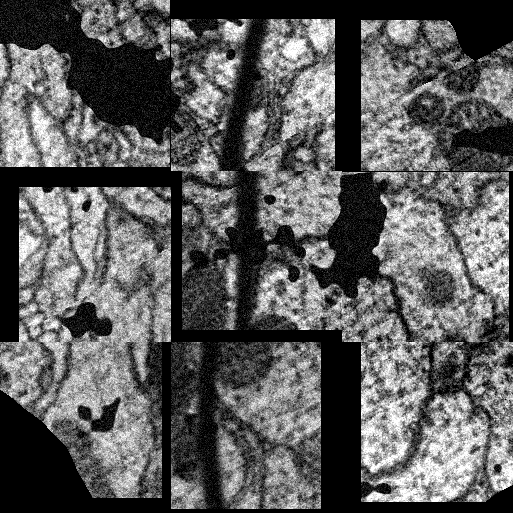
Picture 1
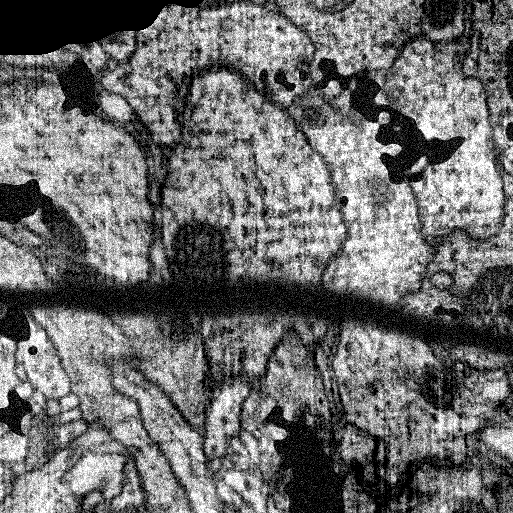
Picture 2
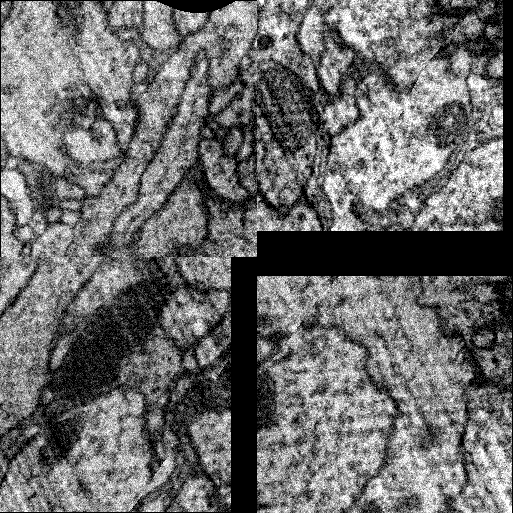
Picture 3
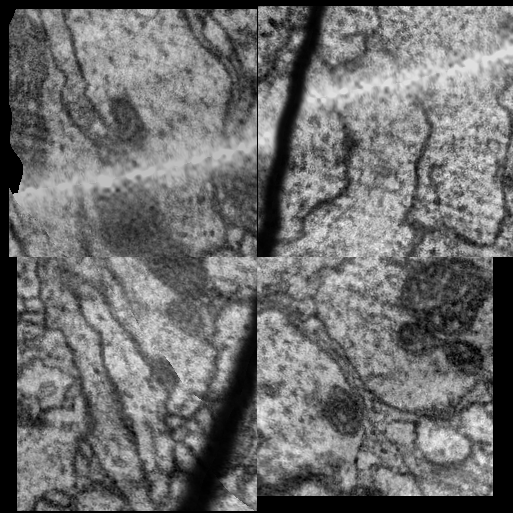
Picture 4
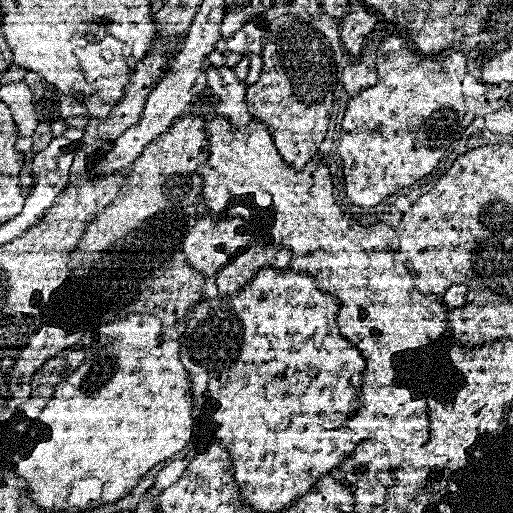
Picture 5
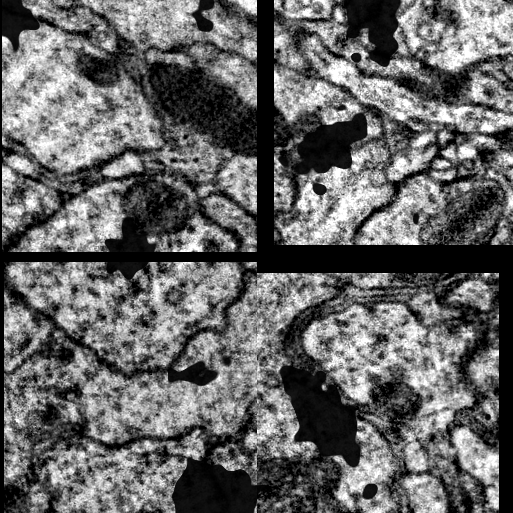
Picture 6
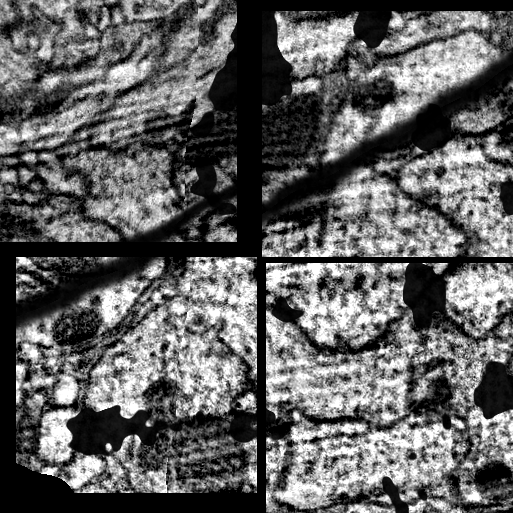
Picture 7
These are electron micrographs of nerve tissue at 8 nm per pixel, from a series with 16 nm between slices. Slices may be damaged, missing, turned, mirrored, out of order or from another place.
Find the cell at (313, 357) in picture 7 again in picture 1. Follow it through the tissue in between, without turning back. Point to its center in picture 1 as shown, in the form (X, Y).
(399, 234)

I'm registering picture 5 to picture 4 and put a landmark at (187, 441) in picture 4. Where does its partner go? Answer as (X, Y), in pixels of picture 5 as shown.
(229, 43)

